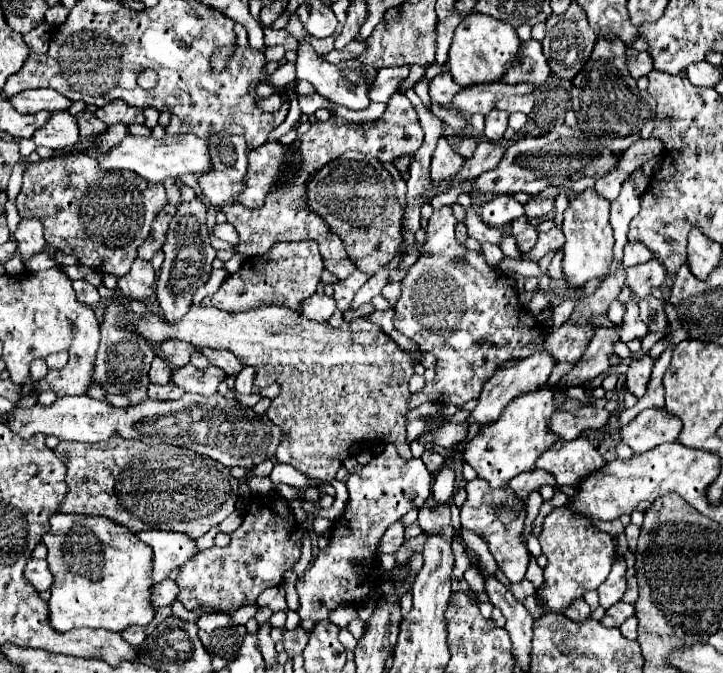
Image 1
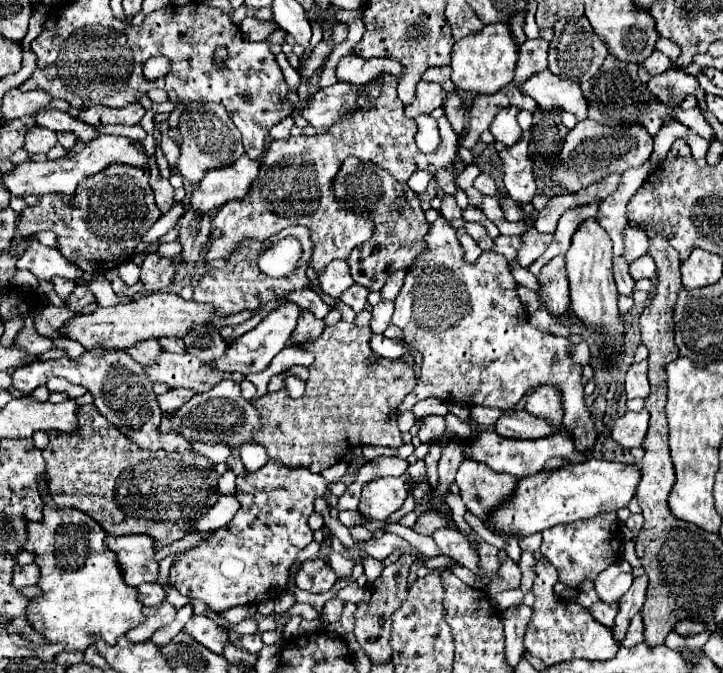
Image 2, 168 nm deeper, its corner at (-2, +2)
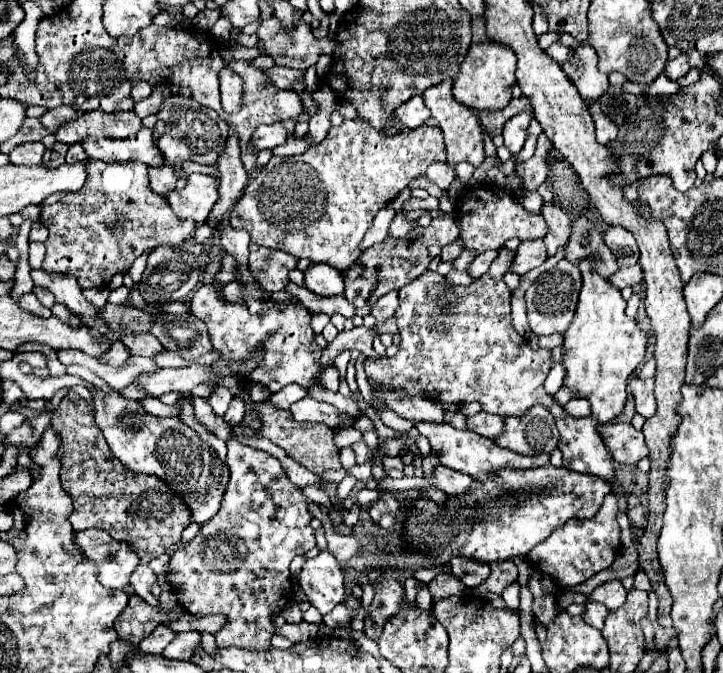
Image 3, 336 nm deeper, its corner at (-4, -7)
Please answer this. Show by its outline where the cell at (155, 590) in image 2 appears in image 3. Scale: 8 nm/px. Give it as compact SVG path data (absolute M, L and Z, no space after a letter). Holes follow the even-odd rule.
M130 596L126 610L122 610L122 614L118 616L116 632L120 640L140 644L160 624L160 620L167 618L167 615L156 612L150 604L146 604L140 596Z

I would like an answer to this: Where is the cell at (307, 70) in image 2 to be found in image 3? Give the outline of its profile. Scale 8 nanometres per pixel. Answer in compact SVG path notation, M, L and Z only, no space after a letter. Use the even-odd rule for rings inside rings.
M274 66L274 68L264 68L264 74L268 74L270 82L278 88L290 88L290 84L296 82L298 76L304 76L304 70L292 70L284 66Z

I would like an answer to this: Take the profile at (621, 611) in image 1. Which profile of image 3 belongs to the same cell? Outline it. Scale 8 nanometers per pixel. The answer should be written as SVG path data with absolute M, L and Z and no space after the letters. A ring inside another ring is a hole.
M588 600L584 606L586 606L586 610L582 614L584 622L590 624L590 626L594 626L594 628L598 628L598 630L602 630L604 620L606 620L606 614L608 614L606 606L602 606L598 602L592 602L592 600Z

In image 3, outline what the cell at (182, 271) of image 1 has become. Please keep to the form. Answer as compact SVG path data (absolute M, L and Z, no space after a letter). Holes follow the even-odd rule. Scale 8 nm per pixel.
M230 128L230 138L226 140L226 148L218 156L218 170L220 170L220 200L214 206L214 212L208 218L208 224L214 226L216 212L220 212L220 218L224 212L232 210L232 206L242 196L242 190L248 184L248 172L242 166L240 160L240 146L238 146L238 134L234 134L234 128Z

